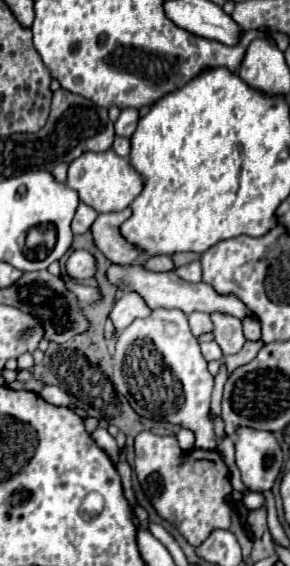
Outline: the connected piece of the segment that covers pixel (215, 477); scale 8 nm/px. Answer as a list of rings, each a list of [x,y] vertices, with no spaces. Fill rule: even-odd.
[[[142,431],[136,437],[134,451],[134,469],[146,497],[156,507],[158,515],[172,523],[188,539],[190,545],[200,545],[214,529],[230,527],[230,469],[218,451],[182,451],[174,435],[160,437],[150,431]]]

